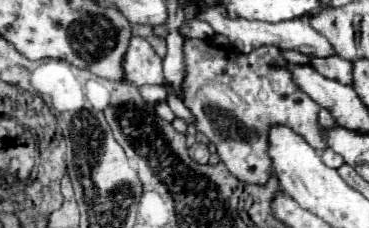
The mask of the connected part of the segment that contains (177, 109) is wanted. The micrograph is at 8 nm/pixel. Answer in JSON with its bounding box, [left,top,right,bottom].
[169,91,195,125]

